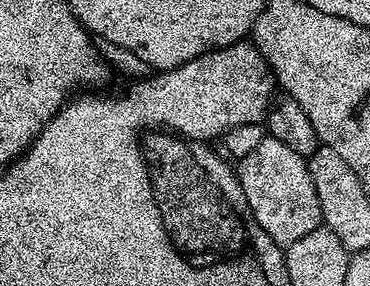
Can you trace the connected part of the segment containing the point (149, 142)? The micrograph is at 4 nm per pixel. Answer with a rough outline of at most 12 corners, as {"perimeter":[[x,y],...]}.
{"perimeter":[[177,132],[143,157],[172,249],[213,266],[245,242],[233,206]]}

